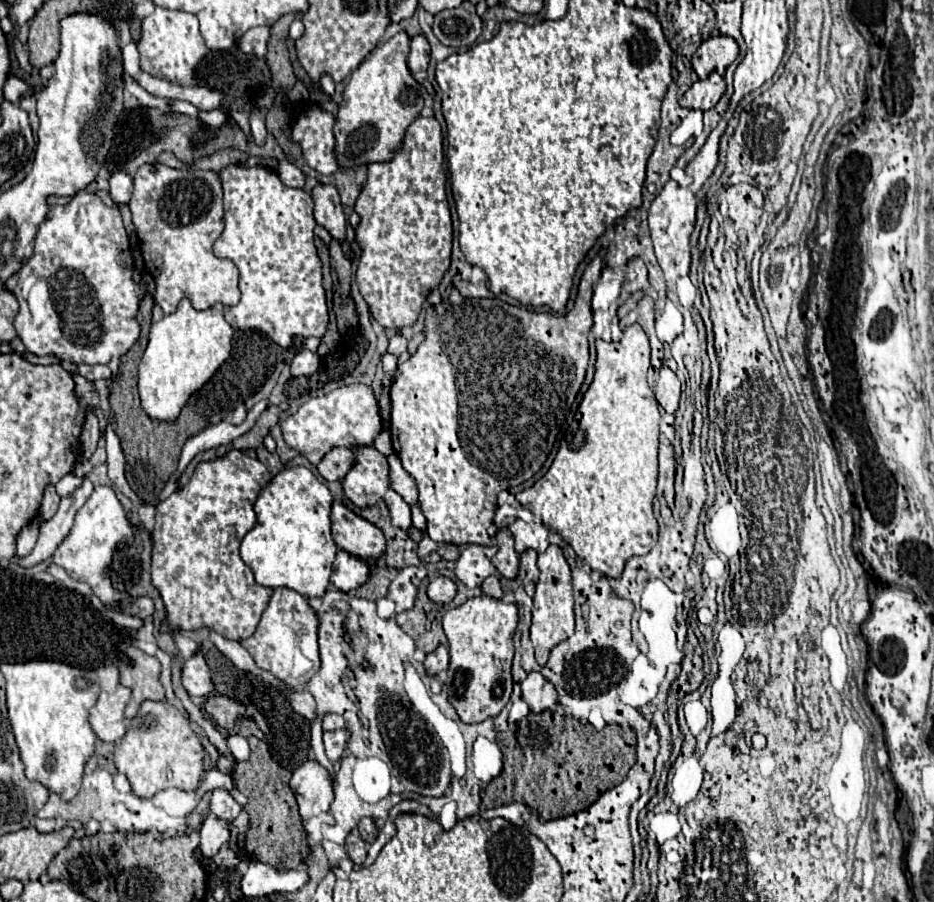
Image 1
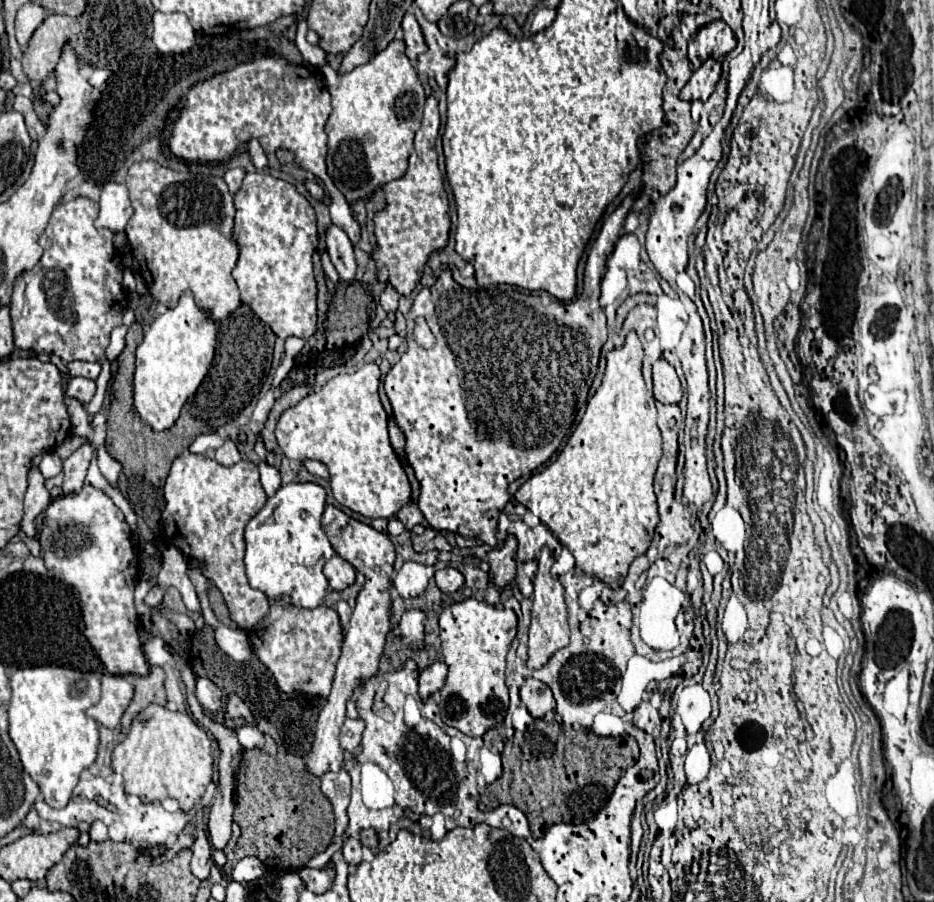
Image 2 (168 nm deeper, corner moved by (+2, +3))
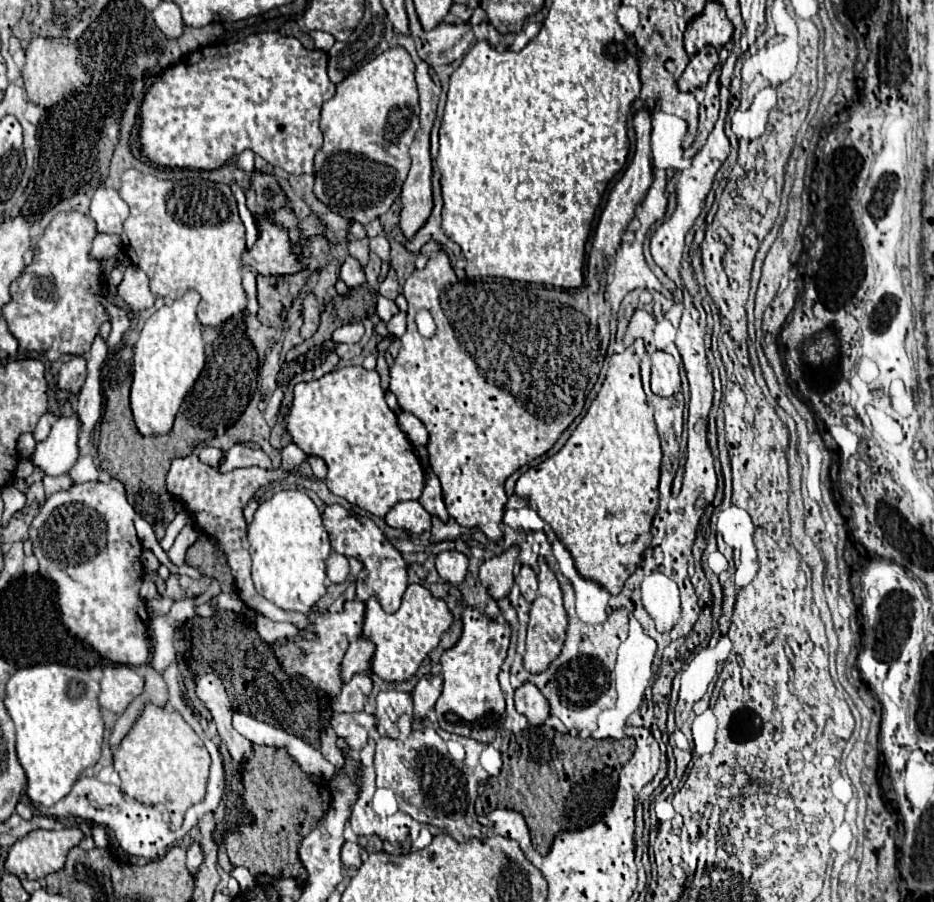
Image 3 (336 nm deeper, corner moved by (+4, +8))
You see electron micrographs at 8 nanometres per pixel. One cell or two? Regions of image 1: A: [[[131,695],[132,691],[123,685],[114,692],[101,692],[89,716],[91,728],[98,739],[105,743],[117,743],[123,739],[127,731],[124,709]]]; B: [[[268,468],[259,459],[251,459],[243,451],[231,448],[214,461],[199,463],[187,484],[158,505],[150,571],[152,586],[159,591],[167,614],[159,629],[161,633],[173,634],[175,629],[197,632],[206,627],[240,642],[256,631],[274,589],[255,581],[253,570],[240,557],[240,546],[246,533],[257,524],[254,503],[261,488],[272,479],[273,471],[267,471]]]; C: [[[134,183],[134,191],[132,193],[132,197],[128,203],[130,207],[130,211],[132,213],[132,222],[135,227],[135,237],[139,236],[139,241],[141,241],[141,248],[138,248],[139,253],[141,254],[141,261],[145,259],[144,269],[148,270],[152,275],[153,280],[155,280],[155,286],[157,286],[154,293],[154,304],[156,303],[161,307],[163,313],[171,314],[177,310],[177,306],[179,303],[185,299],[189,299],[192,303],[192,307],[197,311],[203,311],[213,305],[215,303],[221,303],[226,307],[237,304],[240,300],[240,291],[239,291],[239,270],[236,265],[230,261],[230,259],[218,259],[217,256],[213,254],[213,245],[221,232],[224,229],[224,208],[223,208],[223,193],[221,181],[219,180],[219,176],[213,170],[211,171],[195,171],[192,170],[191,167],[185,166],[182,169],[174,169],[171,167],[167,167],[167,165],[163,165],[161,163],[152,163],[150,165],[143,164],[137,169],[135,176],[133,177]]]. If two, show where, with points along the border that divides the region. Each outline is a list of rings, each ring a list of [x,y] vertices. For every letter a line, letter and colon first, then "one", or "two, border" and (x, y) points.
A: one
B: one
C: one

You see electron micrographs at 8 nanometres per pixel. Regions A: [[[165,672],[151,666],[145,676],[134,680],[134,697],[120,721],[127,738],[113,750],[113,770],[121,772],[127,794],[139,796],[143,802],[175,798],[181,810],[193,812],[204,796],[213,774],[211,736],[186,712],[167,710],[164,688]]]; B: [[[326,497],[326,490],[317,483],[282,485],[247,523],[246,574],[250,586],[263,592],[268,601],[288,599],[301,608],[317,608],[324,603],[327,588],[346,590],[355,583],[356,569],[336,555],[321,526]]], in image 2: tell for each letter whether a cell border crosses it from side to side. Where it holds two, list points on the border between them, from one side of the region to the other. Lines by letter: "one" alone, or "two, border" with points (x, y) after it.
A: two, border (163, 706), (157, 703), (147, 705), (131, 721), (128, 733)
B: two, border (335, 555), (323, 567), (323, 573), (329, 586)

